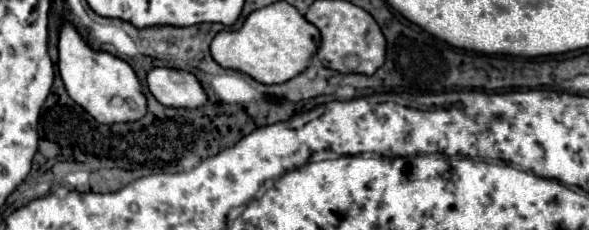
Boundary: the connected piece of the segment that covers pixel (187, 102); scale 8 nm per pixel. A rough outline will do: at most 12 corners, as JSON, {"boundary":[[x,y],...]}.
{"boundary":[[151,68],[149,92],[175,108],[207,102],[185,70]]}

